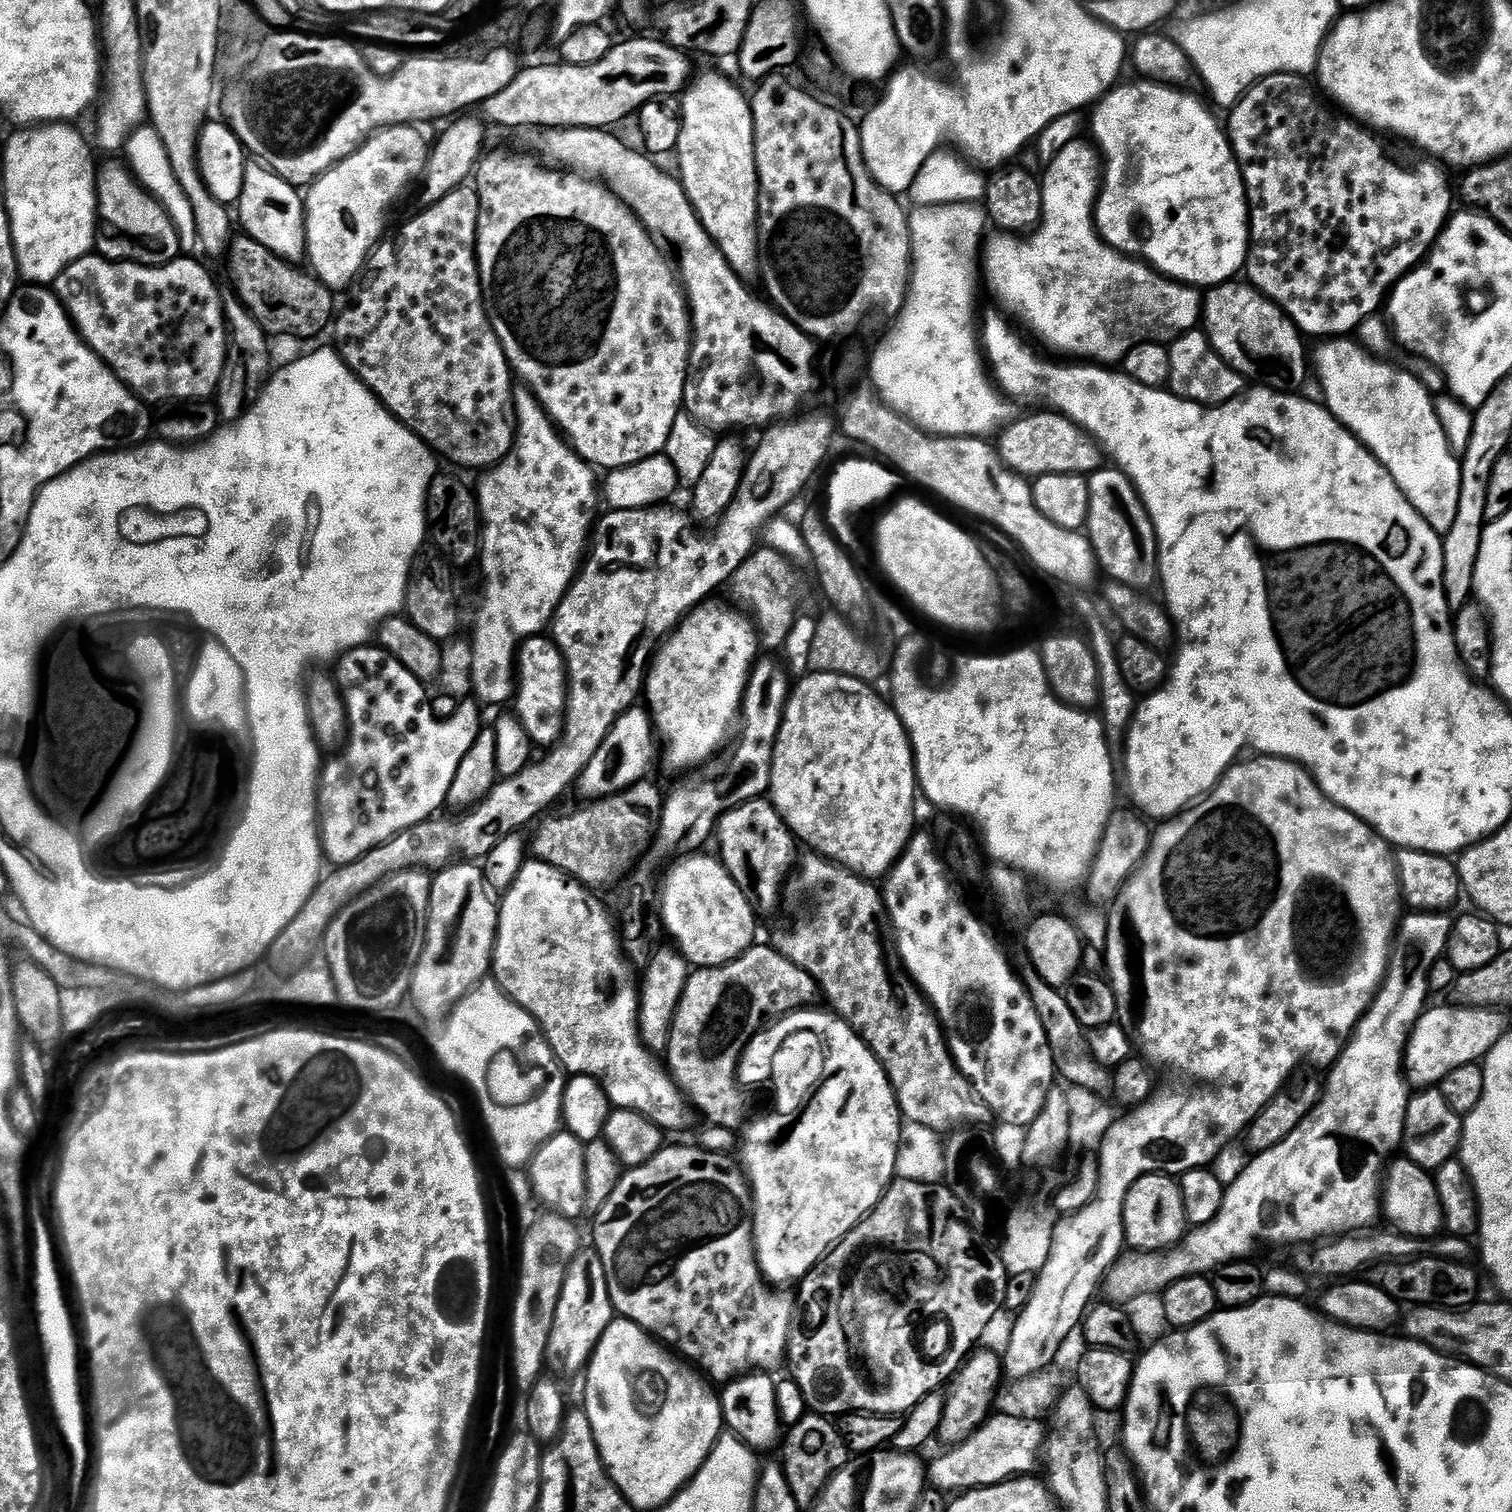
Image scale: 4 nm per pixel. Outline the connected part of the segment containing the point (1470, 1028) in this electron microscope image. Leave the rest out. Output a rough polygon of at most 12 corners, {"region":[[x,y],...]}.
{"region":[[1432,1008],[1404,1050],[1411,1087],[1483,1061],[1510,1030],[1498,1008]]}

